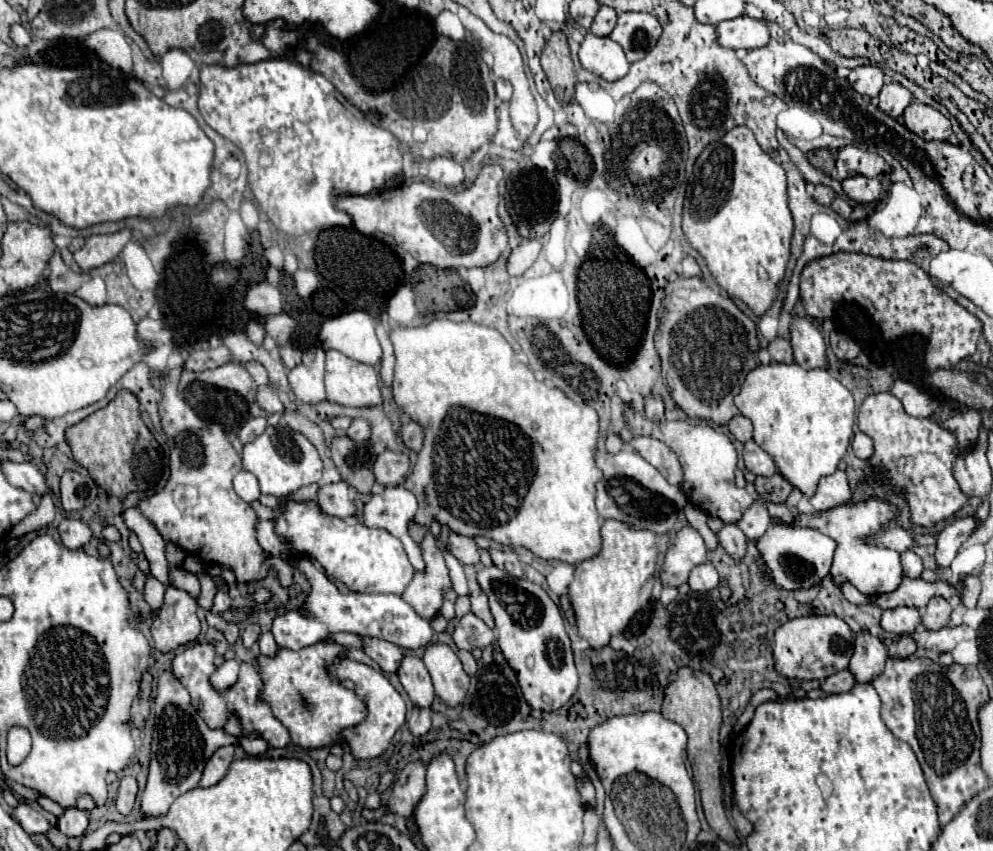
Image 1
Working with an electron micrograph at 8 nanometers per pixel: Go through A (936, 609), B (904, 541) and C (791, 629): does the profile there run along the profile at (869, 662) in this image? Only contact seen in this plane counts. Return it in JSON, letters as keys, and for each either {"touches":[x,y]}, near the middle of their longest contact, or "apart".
{"A":"apart","B":"apart","C":{"touches":[853,651]}}

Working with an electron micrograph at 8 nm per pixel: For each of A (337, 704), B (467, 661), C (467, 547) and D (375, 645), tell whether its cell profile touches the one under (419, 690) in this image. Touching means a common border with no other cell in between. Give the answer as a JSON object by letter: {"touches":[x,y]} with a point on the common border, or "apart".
{"A":"apart","B":"apart","C":"apart","D":{"touches":[400,663]}}

